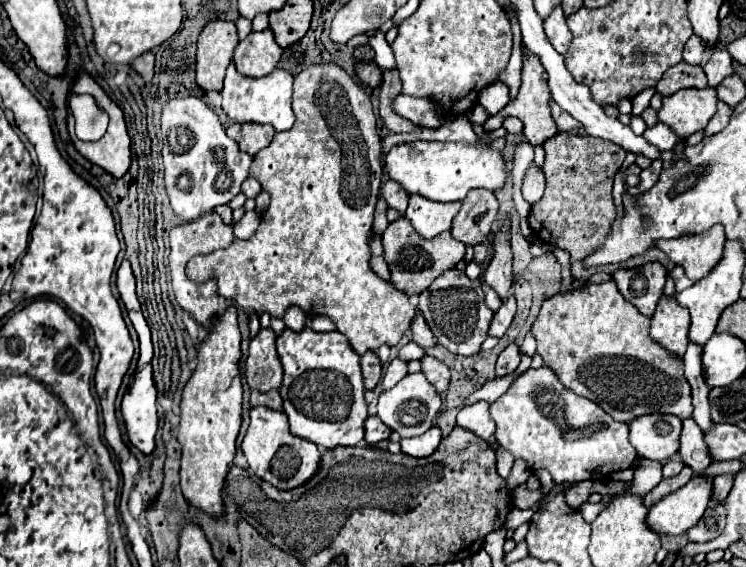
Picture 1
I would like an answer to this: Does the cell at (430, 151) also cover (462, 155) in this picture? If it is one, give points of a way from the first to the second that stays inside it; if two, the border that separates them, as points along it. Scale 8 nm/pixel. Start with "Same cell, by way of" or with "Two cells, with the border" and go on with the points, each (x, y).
Same cell, by way of (430, 152)

